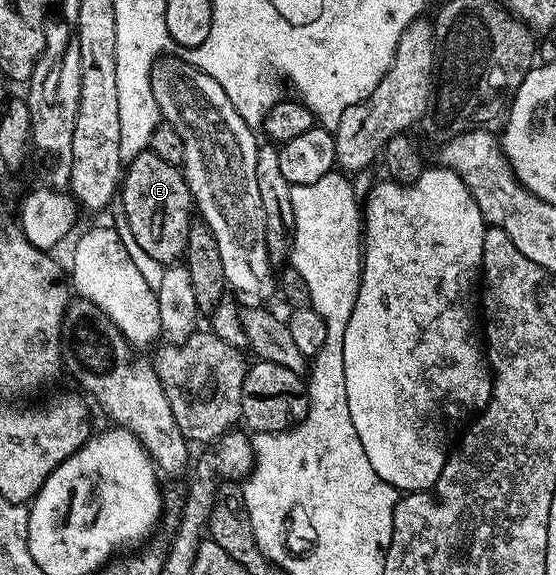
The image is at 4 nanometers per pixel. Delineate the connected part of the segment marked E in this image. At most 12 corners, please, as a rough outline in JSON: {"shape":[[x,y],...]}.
{"shape":[[149,150],[125,165],[121,215],[165,266],[185,253],[190,188]]}

